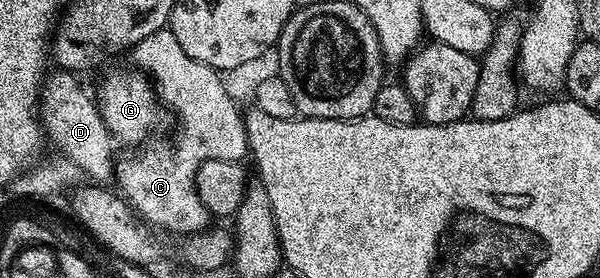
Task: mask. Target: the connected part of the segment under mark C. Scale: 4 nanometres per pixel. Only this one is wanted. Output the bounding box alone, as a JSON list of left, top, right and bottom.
[114,28,248,235]

